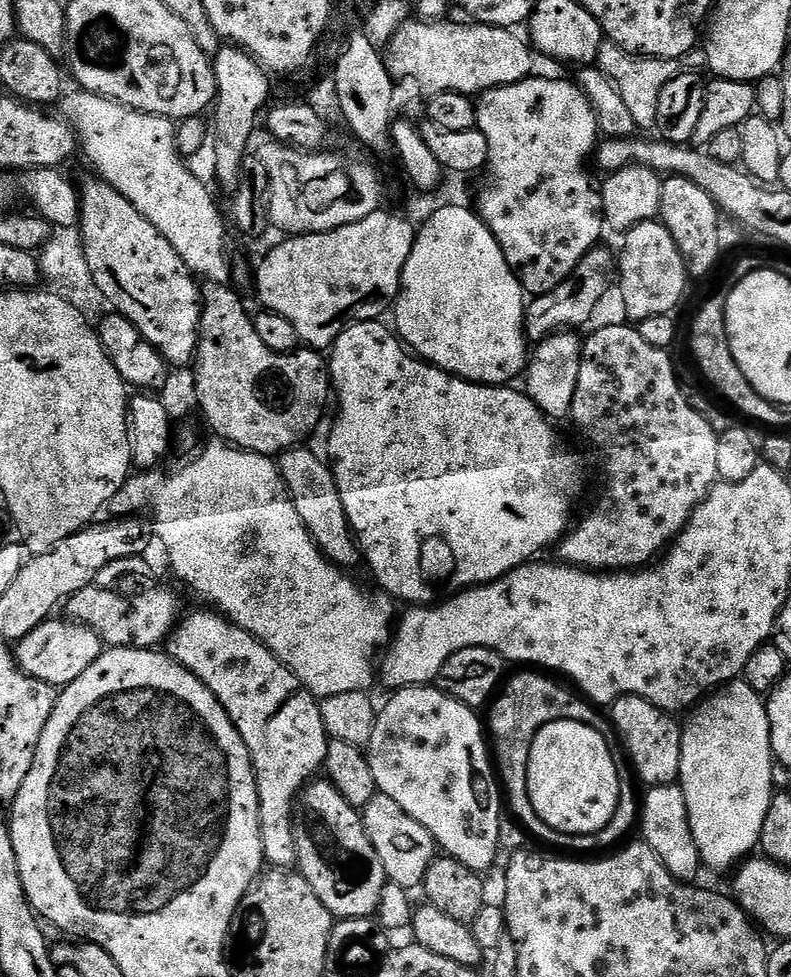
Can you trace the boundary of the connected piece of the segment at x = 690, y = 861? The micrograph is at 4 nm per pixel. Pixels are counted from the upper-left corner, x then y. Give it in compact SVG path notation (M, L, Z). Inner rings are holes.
M679 783L648 788L642 796L642 807L638 812L638 823L643 843L658 854L662 866L670 870L676 880L685 882L695 881L695 876L702 872L700 851L694 842L694 834L690 830L690 814L686 808L686 794L681 790Z

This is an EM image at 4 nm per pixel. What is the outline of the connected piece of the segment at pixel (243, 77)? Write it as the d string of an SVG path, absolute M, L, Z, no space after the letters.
M235 46L221 47L212 60L212 69L216 79L214 140L220 143L216 148L216 180L227 190L235 190L240 184L240 174L249 155L248 143L252 140L256 119L259 118L260 111L262 116L269 107L268 95L272 92L273 81L249 52Z

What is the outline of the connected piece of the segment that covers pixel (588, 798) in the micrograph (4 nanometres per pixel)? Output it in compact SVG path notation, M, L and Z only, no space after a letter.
M582 721L550 722L534 738L528 767L528 793L546 826L566 836L588 838L617 819L620 772L612 757L609 737Z

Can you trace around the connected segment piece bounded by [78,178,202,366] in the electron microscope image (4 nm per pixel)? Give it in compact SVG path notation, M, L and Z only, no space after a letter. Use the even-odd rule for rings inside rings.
M88 180L78 191L82 211L78 227L98 290L169 365L191 365L200 341L202 288L197 277L174 246L107 181Z

